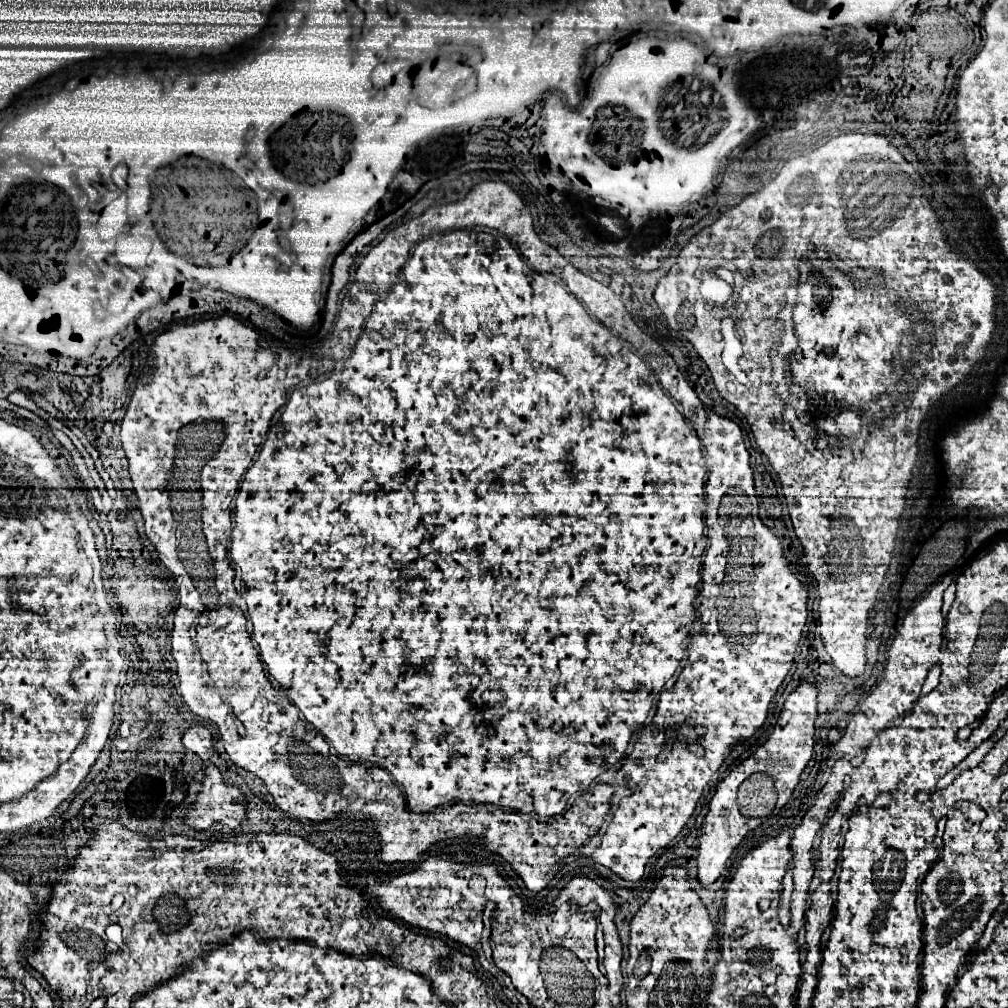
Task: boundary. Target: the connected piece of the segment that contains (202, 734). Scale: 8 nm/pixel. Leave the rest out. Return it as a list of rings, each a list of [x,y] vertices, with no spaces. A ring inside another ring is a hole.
[[[193,726],[183,734],[183,746],[197,754],[203,762],[207,762],[211,758],[213,750],[213,736],[205,726]]]

